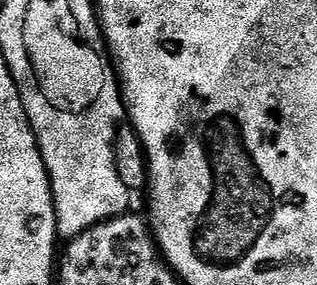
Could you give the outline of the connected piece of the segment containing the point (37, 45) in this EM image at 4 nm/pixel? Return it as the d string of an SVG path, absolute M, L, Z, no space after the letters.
M48 20L48 24L52 24L52 28L44 28L44 32L36 32L32 24L28 24L28 28L19 28L24 31L23 40L28 40L28 52L32 52L32 64L36 64L36 76L40 76L40 84L19 81L20 98L22 111L36 133L44 165L48 167L48 178L52 181L59 235L71 238L129 211L128 188L116 169L116 152L112 149L116 144L116 127L126 116L126 105L117 73L107 72L103 58L96 53L95 46L102 46L104 42L103 28L98 20Z

